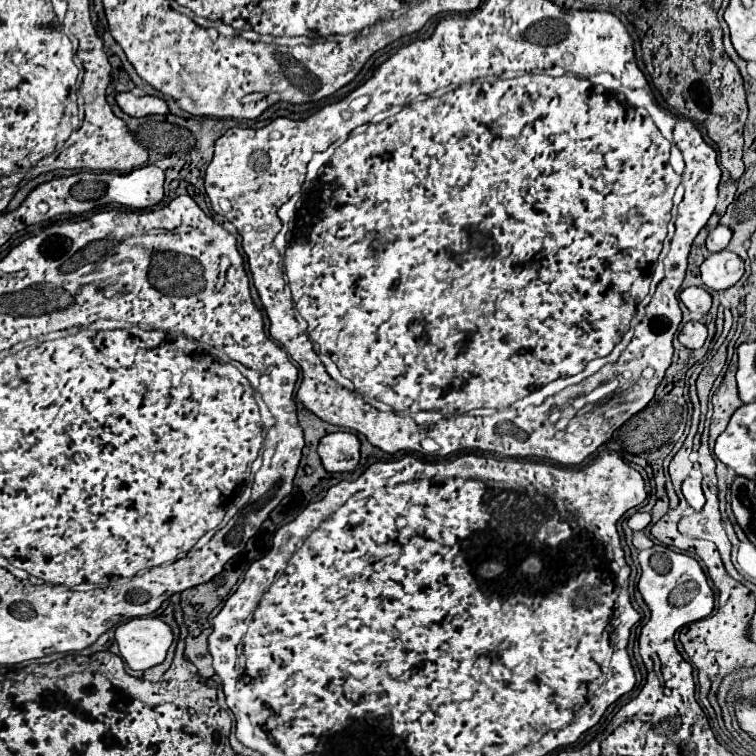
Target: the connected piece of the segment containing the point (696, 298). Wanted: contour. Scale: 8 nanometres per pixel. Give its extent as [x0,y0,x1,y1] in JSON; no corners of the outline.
[681,287,711,315]

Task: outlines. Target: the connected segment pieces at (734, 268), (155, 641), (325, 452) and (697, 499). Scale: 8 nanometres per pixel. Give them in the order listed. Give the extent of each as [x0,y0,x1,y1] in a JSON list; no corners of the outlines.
[[701,249,743,291],[115,617,173,671],[317,431,359,473],[683,477,705,511]]

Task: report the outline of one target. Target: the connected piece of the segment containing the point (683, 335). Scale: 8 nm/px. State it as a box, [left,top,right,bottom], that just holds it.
[679,321,707,349]

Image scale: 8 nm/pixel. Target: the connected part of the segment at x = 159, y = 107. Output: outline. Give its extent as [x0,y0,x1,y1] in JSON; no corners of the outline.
[117,93,169,117]

